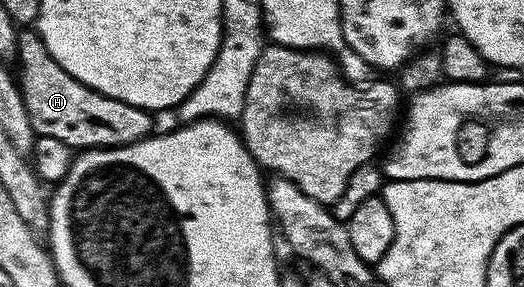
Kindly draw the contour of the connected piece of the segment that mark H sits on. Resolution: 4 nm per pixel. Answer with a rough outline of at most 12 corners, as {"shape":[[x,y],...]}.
{"shape":[[36,31],[17,37],[37,136],[118,148],[154,131],[144,108],[79,82]]}

